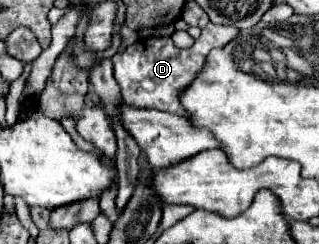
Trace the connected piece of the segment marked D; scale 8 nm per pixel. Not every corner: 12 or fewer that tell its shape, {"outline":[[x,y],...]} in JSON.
{"outline":[[208,22],[194,46],[168,36],[112,56],[124,102],[184,116],[176,94],[236,26]]}

